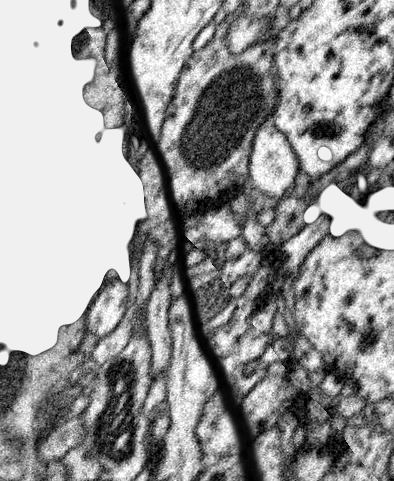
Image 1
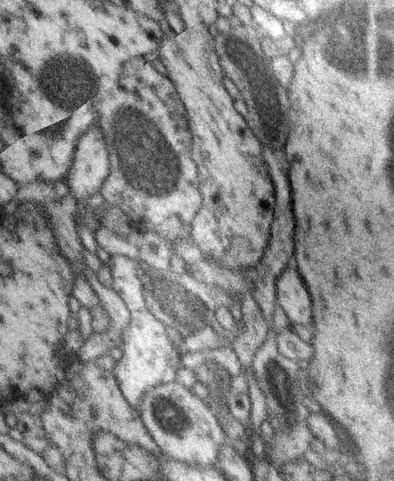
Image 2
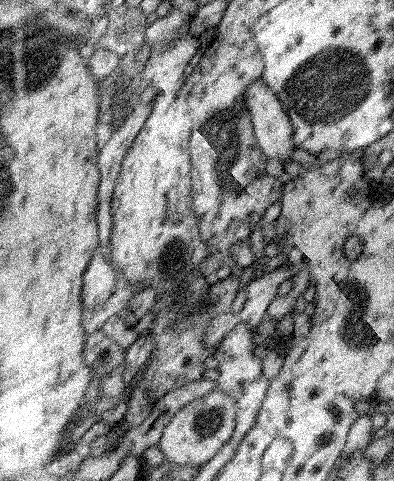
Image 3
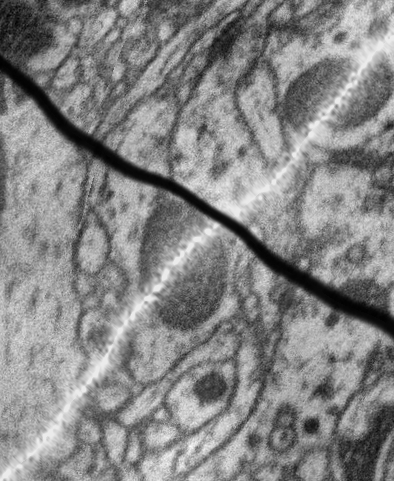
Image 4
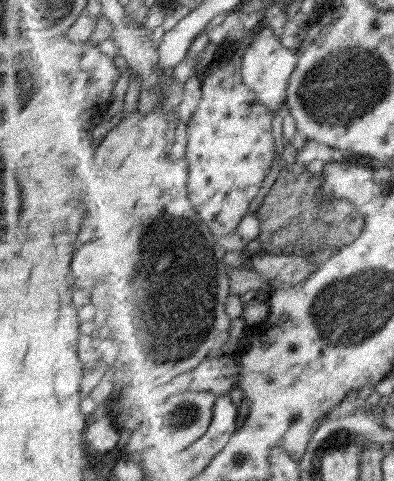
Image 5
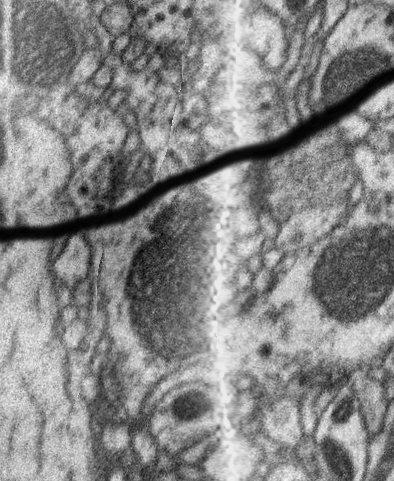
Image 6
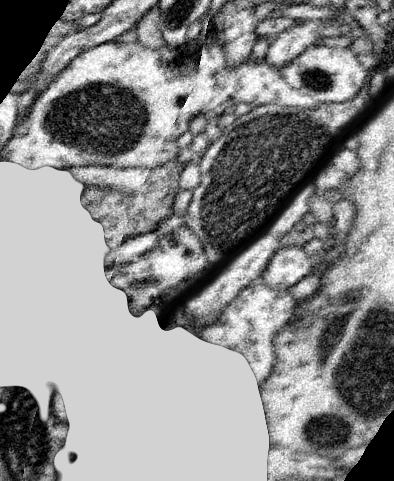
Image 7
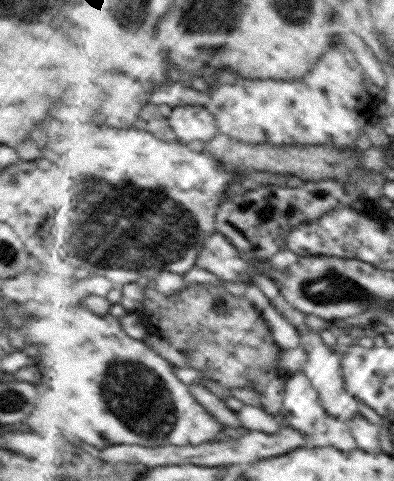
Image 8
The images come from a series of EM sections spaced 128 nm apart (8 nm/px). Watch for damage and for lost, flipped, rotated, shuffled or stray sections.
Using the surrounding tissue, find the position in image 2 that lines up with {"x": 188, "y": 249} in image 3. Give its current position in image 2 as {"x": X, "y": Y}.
{"x": 203, "y": 251}

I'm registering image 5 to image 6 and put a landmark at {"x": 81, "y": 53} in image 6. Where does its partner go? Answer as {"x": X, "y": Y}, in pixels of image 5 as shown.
{"x": 80, "y": 4}

